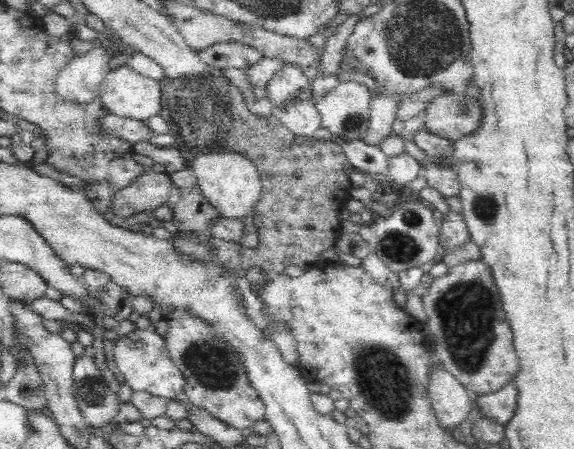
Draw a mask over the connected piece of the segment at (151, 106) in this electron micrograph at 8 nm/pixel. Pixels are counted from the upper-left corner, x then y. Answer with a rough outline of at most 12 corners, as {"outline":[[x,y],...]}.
{"outline":[[123,65],[99,97],[112,114],[161,114],[159,80]]}

